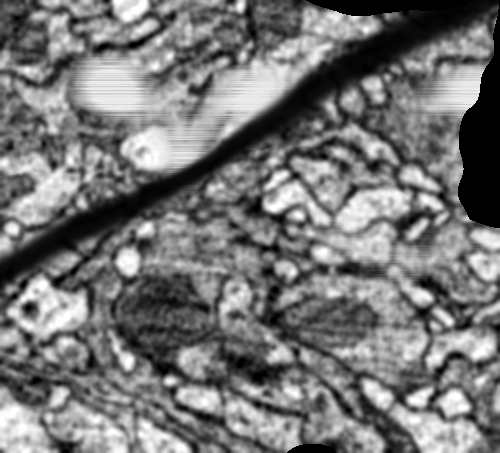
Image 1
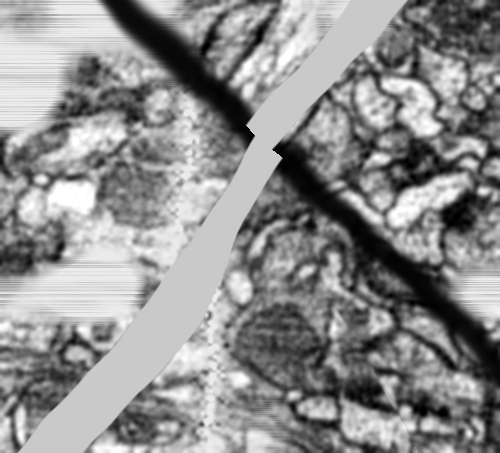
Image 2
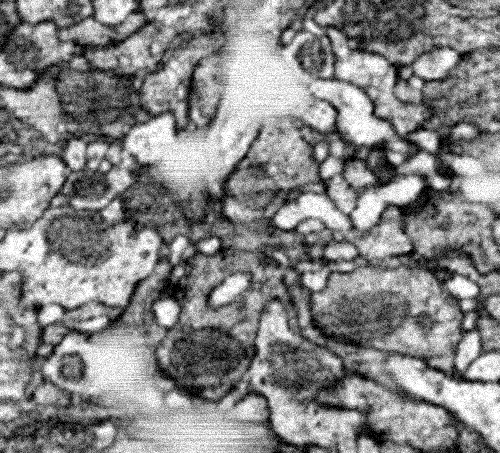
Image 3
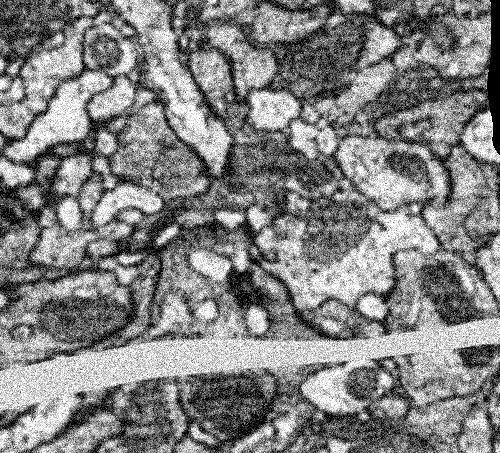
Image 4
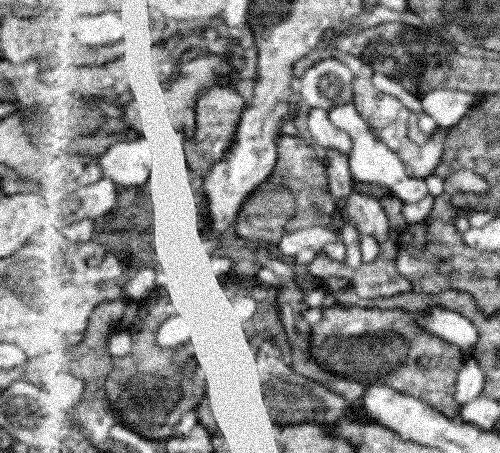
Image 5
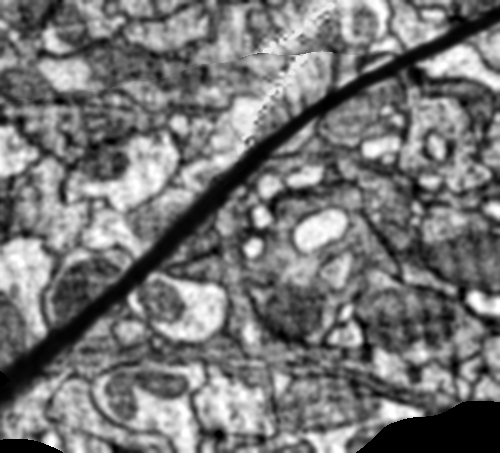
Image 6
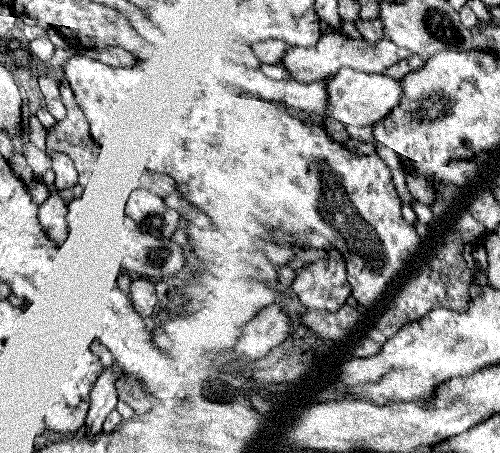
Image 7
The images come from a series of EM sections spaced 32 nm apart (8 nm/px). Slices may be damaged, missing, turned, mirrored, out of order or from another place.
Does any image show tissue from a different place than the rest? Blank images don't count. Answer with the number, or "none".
7

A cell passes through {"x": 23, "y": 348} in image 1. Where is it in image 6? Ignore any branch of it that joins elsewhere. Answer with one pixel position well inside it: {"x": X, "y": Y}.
{"x": 130, "y": 331}

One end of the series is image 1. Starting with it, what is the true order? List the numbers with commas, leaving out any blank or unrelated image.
1, 2, 3, 4, 5, 6

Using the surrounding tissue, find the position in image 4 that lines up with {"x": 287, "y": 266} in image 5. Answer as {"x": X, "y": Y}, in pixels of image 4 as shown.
{"x": 153, "y": 223}

